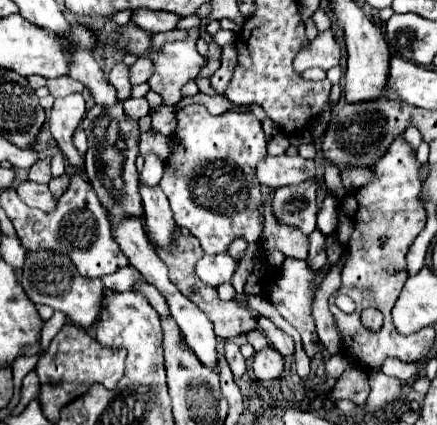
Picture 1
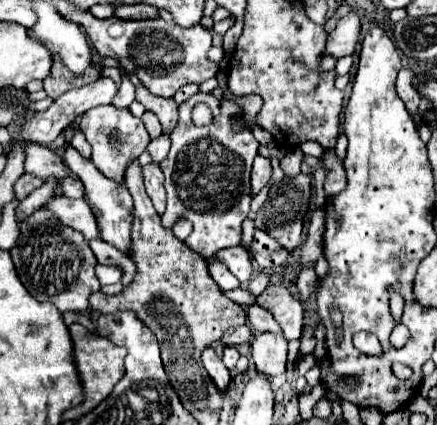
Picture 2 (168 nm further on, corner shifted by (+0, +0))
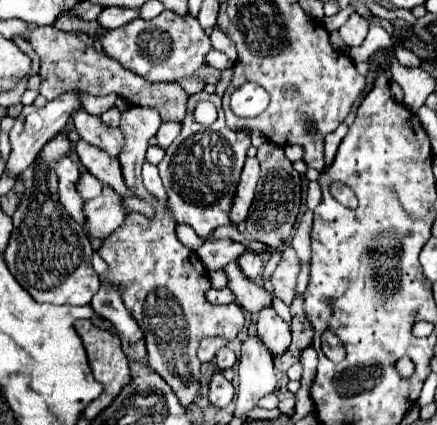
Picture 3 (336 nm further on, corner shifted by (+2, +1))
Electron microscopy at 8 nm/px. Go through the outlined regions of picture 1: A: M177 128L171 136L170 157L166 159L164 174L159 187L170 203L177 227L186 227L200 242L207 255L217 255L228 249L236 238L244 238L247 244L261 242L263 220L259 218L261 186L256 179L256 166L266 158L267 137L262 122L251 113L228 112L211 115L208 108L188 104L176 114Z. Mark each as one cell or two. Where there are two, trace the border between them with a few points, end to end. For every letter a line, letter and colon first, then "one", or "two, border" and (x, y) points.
A: one

